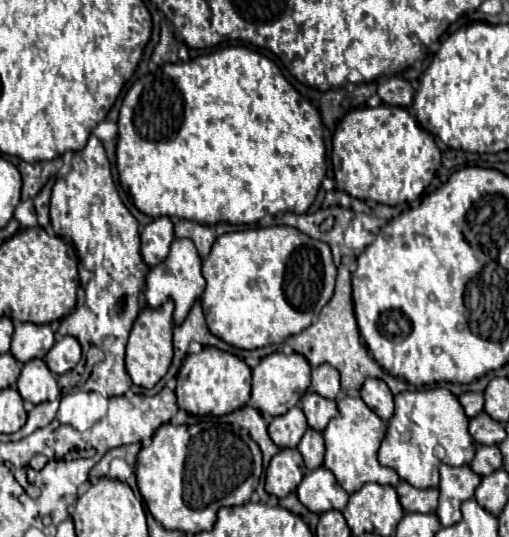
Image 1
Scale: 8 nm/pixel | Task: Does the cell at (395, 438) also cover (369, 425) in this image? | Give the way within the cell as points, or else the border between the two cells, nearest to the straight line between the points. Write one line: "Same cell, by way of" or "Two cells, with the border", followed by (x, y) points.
Two cells, with the border (387, 421), (385, 438), (382, 438), (382, 443), (378, 450), (378, 460), (382, 466), (394, 469), (398, 473), (399, 481)

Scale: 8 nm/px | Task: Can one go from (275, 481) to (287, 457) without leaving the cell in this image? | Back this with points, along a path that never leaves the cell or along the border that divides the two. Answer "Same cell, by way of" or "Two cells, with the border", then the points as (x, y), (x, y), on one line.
Same cell, by way of (273, 464)

